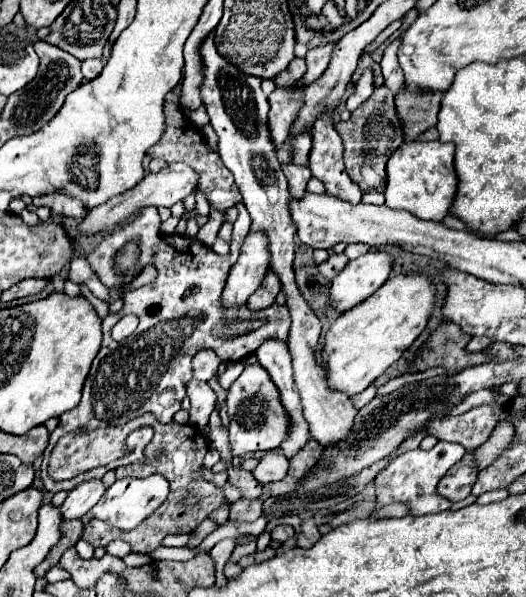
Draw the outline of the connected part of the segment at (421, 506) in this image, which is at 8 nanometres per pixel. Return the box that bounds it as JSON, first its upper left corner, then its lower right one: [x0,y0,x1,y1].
[376,444,466,516]

